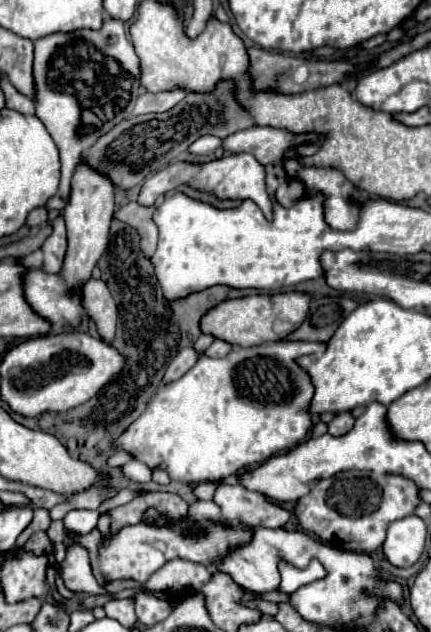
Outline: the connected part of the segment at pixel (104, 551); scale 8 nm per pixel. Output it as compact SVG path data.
M203 521L201 523L205 533L203 535L191 535L191 537L183 537L177 531L171 531L167 527L151 527L145 523L137 523L137 525L127 525L121 527L117 533L107 533L101 535L101 531L95 527L93 531L89 531L87 535L79 535L73 531L67 531L67 541L65 547L73 547L73 545L81 545L83 549L89 551L89 559L91 559L91 569L93 575L97 579L97 583L101 587L105 587L111 581L139 581L145 583L157 569L161 569L167 561L171 559L189 559L195 563L203 563L203 565L213 565L215 561L219 561L223 555L227 555L229 547L233 545L241 545L245 541L251 539L251 529L249 525L237 523L231 527L225 527L221 523L215 521Z

